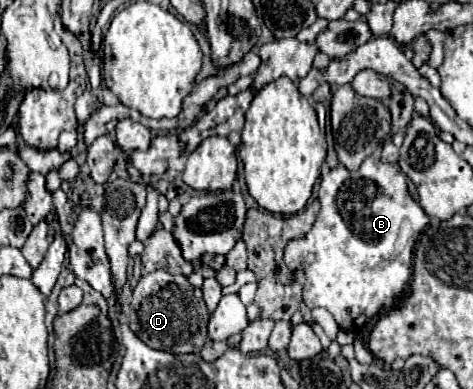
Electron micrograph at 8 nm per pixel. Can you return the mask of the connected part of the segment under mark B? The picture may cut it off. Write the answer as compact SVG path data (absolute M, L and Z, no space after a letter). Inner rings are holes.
M370 155L360 169L348 171L346 167L338 165L322 175L322 183L318 189L320 213L312 229L298 239L292 239L284 249L284 263L304 271L306 283L302 291L302 301L312 307L328 309L338 327L344 331L356 331L366 321L376 317L382 311L400 303L402 295L406 295L412 279L412 253L420 231L428 225L428 215L424 209L410 197L406 175L390 163L382 163L380 157ZM374 183L374 199L366 199L362 191L364 185Z

